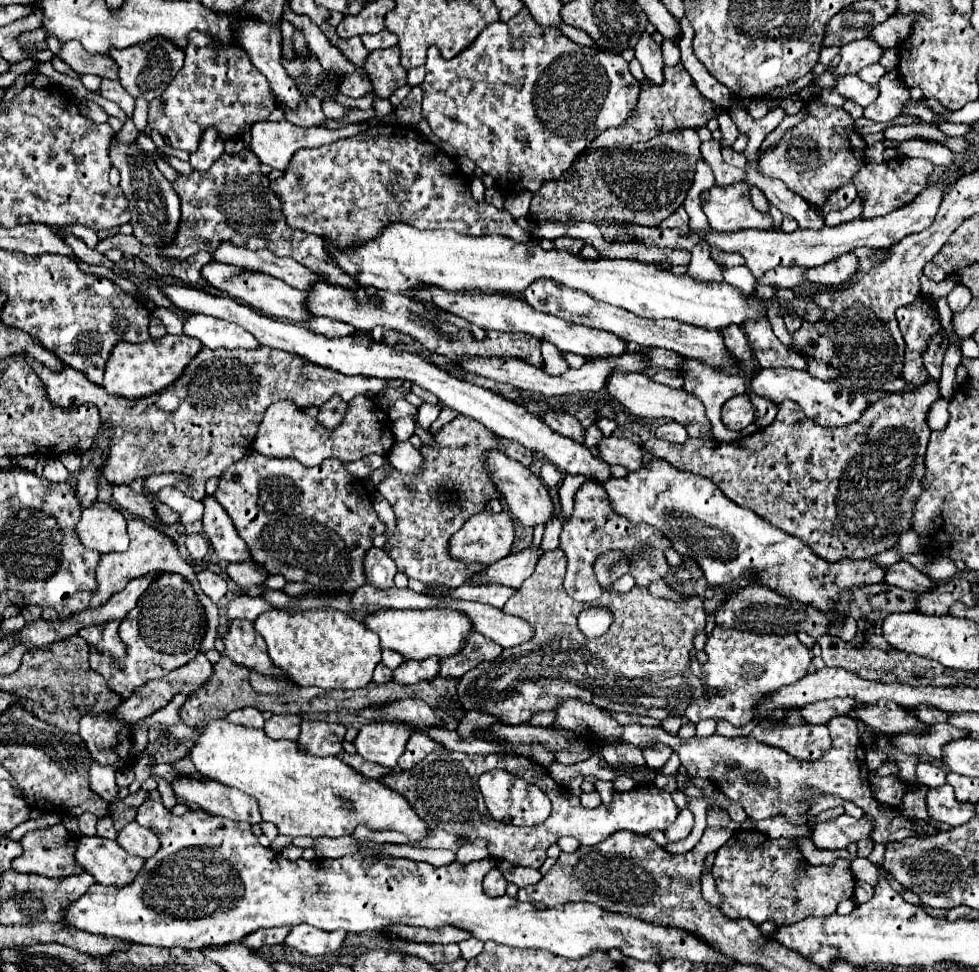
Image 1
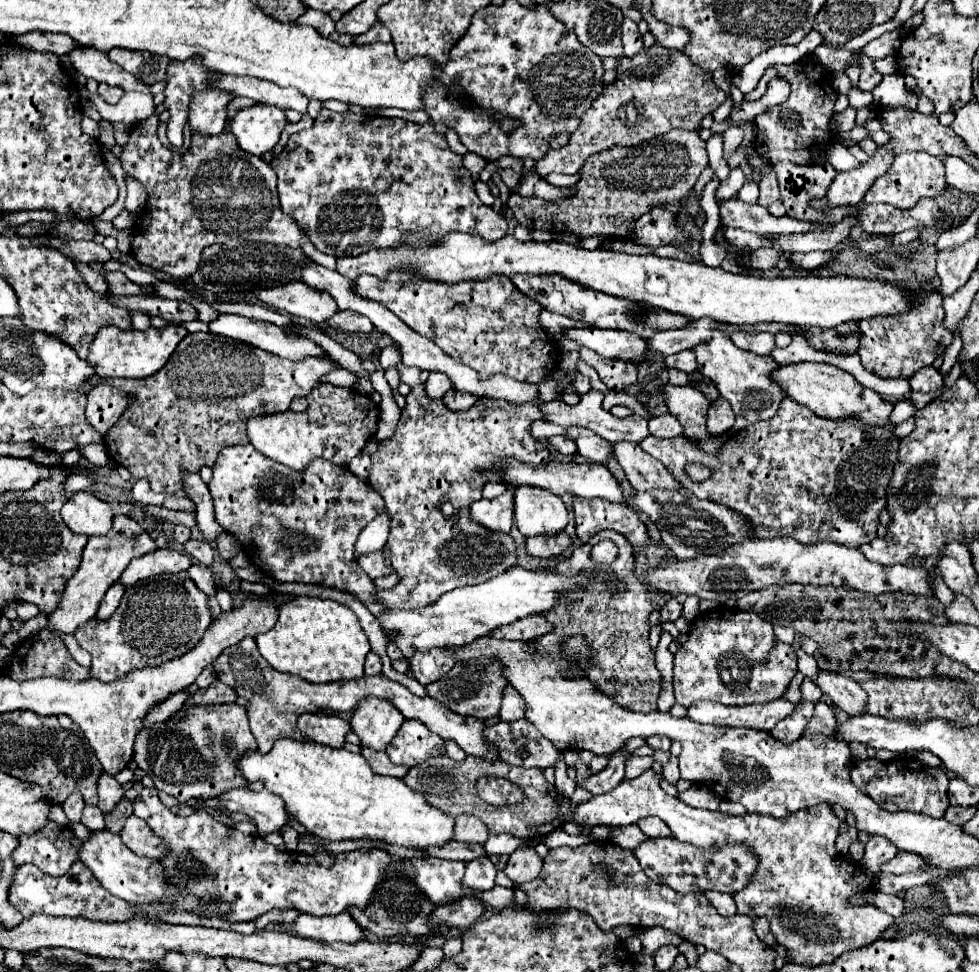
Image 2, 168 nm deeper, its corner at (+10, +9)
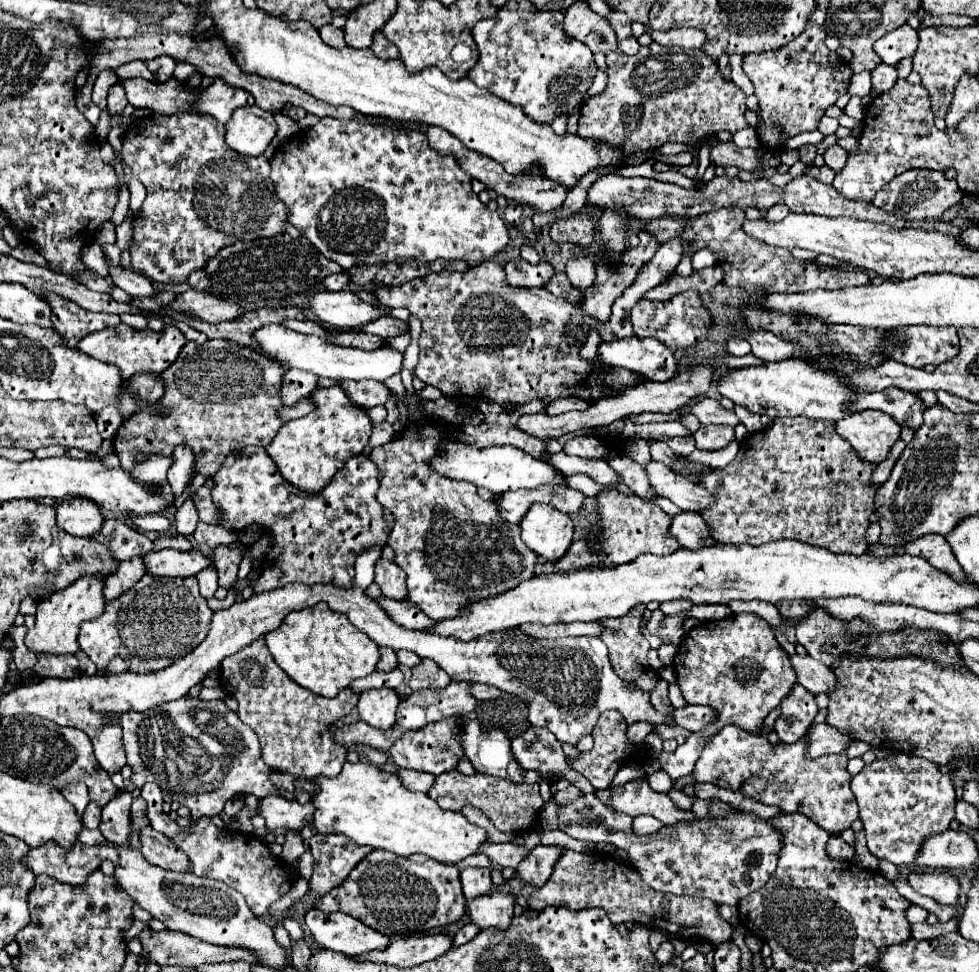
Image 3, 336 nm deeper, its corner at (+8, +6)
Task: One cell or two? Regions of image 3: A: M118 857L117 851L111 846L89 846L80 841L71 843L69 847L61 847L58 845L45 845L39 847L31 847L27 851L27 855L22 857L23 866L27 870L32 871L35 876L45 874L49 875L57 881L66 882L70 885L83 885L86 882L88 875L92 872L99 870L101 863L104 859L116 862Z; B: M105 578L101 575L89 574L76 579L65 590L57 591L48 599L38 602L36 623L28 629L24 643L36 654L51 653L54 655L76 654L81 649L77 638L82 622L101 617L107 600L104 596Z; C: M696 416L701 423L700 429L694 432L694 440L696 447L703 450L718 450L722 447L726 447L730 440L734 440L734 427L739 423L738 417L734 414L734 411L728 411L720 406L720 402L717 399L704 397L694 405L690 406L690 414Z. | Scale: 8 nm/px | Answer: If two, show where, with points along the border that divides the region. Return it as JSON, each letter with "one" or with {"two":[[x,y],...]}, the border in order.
{"A":"one","B":"one","C":{"two":[[701,427],[709,424],[728,424],[733,428]]}}

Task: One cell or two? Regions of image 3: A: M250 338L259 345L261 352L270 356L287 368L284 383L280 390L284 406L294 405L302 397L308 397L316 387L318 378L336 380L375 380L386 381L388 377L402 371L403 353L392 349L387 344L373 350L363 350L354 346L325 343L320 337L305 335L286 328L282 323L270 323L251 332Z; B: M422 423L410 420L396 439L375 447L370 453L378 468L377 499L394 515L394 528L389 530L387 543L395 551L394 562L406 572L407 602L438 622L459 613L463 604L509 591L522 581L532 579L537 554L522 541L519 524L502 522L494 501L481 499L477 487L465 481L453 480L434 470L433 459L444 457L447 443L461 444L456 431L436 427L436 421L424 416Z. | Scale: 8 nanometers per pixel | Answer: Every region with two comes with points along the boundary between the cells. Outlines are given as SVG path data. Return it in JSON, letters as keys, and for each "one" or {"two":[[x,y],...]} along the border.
{"A":{"two":[[287,370],[289,368],[298,368],[313,372],[319,377]]},"B":"one"}

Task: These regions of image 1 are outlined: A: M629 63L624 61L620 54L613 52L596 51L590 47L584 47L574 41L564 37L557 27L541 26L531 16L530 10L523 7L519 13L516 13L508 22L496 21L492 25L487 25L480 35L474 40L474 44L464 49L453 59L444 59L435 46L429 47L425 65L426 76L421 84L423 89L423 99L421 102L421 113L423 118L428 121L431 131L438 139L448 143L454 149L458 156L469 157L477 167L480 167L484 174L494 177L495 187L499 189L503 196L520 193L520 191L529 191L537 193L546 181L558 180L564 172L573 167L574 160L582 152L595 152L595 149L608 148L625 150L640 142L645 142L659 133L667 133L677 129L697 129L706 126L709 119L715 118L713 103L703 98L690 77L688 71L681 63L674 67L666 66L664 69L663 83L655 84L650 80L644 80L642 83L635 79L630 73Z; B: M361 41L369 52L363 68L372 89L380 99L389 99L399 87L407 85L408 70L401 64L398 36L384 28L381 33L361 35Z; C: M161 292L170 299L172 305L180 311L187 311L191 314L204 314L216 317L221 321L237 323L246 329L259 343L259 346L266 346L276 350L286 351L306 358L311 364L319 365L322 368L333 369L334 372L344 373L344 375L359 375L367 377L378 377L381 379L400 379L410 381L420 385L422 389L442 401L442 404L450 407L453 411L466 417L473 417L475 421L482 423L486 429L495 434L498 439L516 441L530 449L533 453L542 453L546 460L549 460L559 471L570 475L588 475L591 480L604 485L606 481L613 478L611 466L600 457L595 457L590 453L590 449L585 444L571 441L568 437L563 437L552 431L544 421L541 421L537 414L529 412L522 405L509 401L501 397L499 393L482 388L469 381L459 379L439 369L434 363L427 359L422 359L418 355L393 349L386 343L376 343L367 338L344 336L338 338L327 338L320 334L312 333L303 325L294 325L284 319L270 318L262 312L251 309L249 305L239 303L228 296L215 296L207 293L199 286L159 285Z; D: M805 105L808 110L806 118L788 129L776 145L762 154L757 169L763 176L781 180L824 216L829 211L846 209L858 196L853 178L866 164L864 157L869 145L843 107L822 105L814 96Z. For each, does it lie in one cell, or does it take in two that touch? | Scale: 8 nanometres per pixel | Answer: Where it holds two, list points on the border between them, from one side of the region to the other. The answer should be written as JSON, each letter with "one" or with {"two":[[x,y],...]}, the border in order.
{"A":{"two":[[642,83],[638,93],[638,100],[625,121],[620,125],[605,128],[584,149]]},"B":{"two":[[396,46],[382,48],[368,51]]},"C":"one","D":{"two":[[852,183],[849,182],[837,188],[826,199],[820,213]]}}

